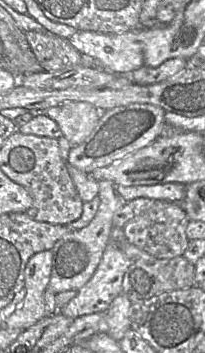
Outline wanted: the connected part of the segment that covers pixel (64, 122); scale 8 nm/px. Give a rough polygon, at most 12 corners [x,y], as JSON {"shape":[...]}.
{"shape":[[87,102],[46,111],[72,146],[97,125],[101,111]]}

